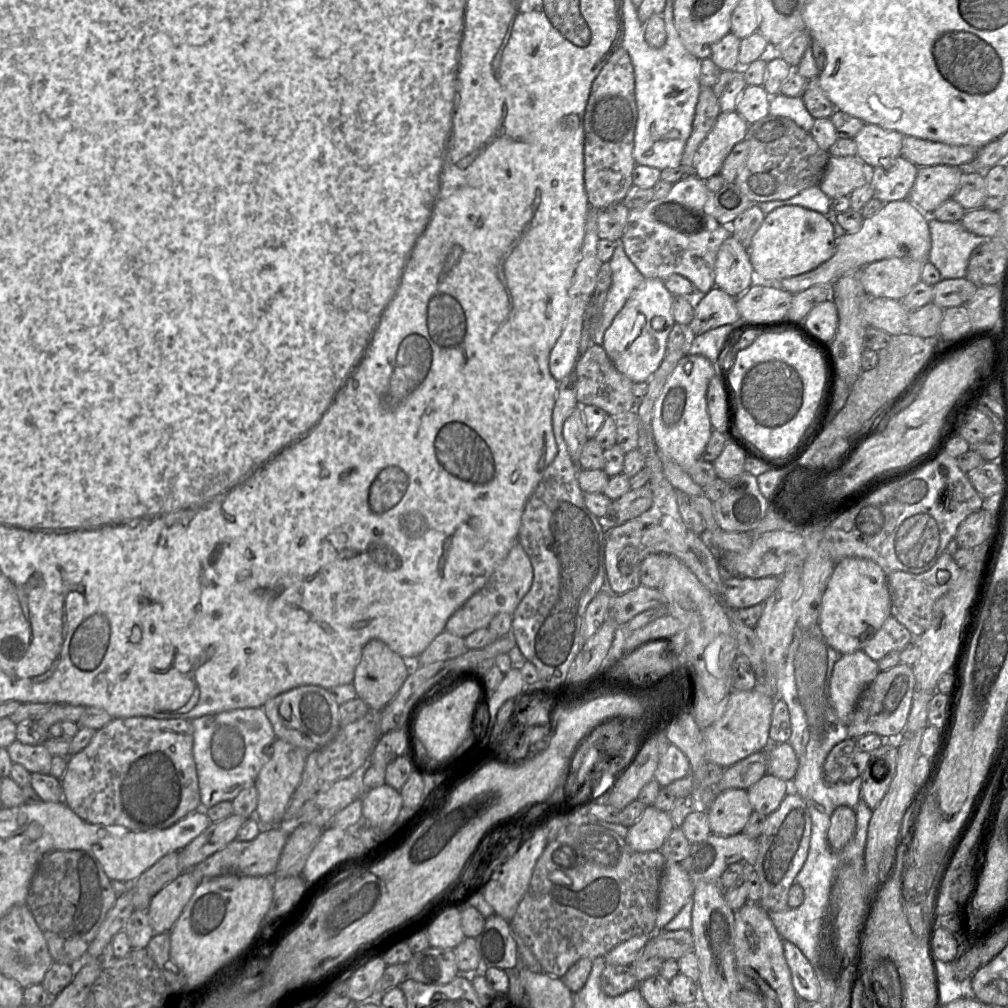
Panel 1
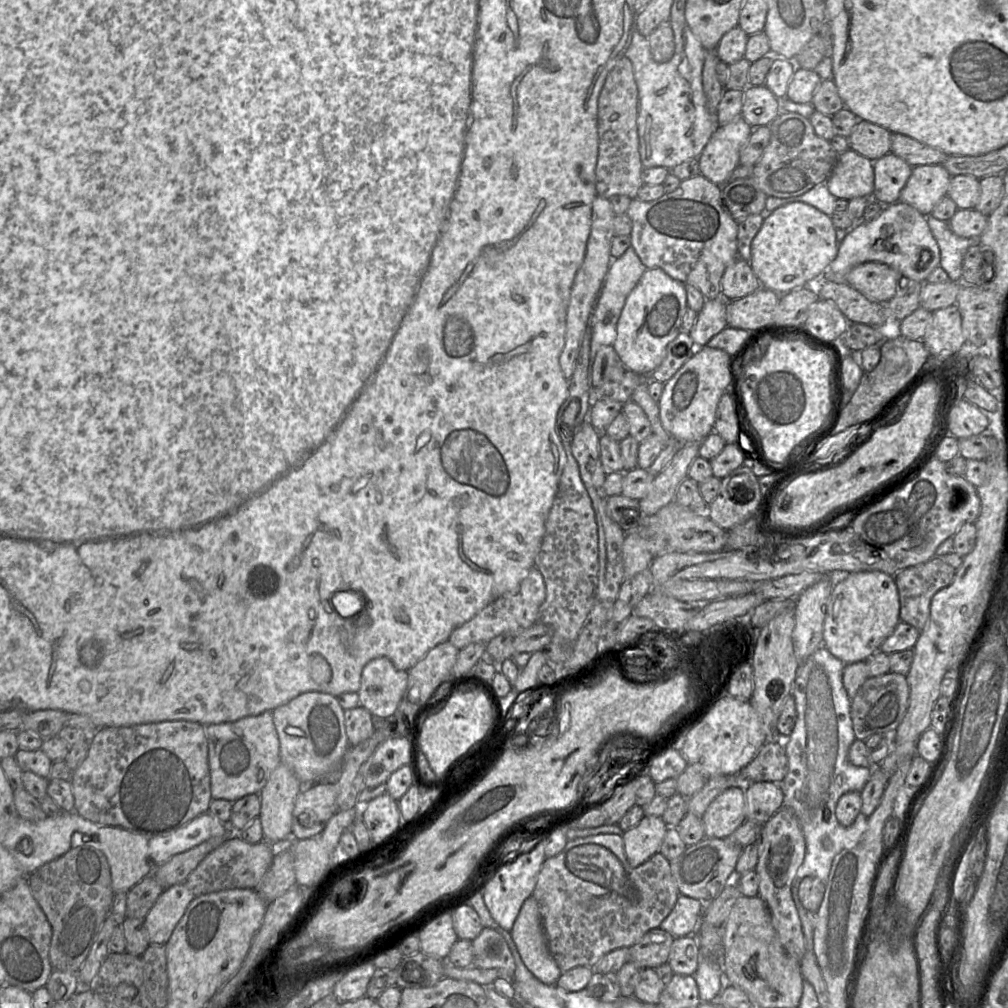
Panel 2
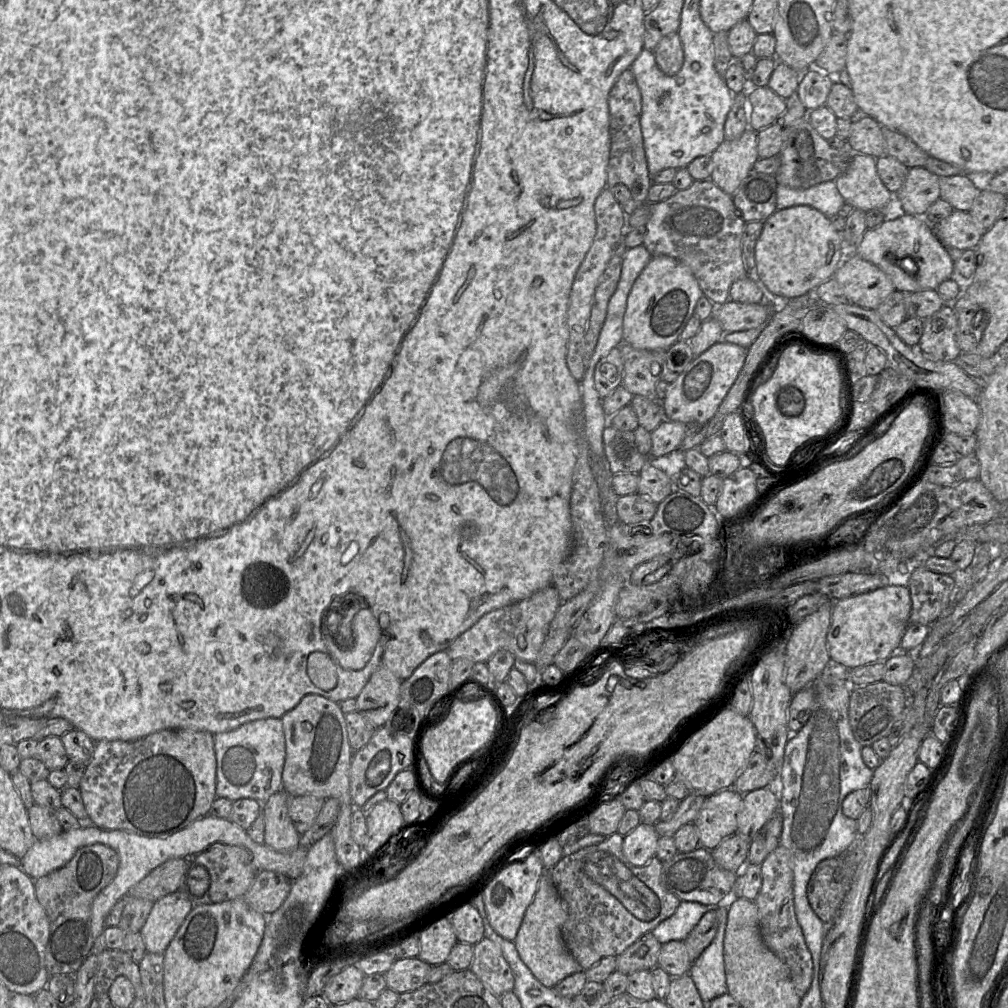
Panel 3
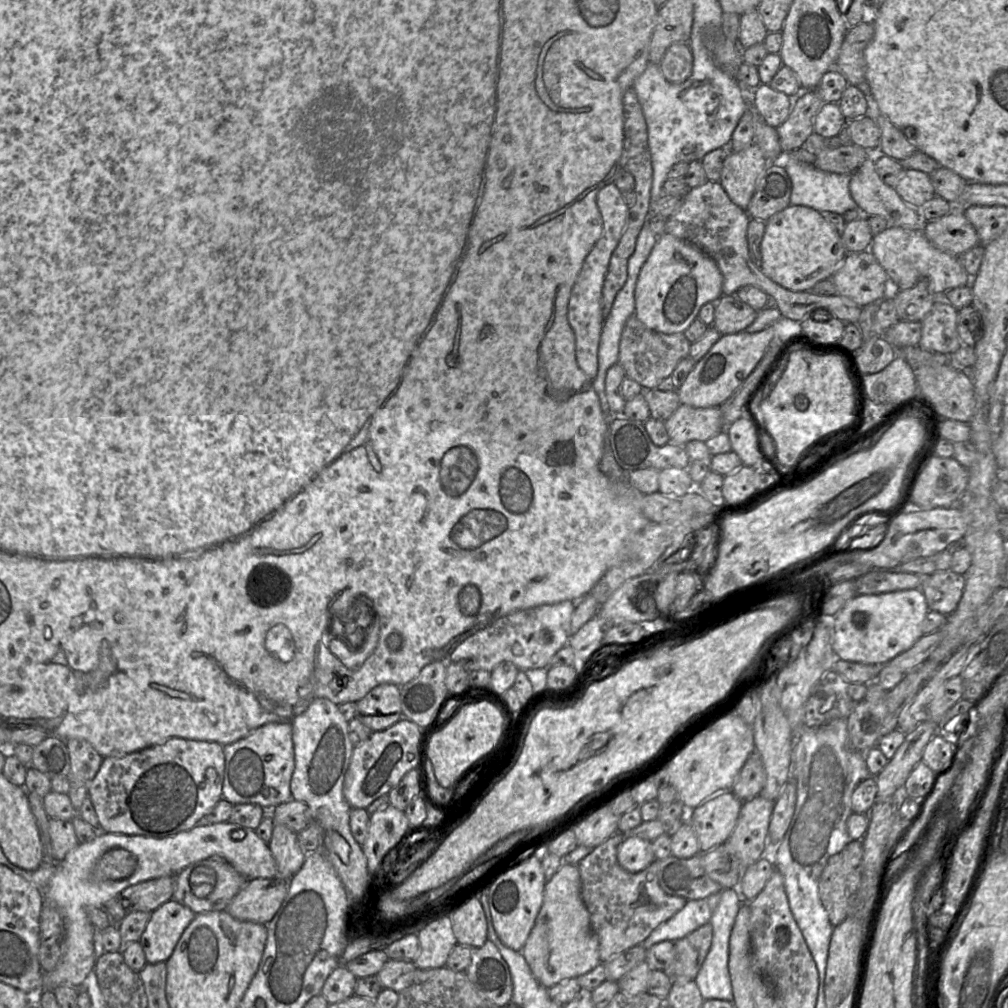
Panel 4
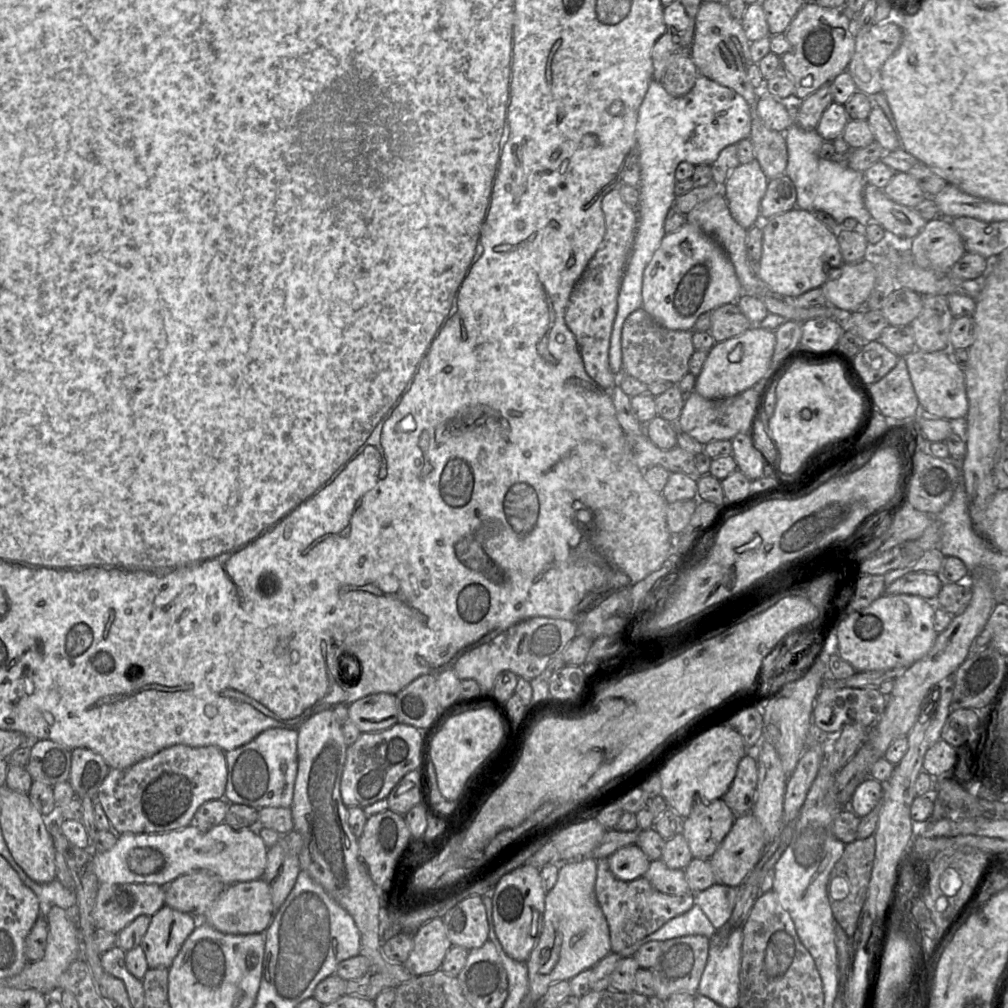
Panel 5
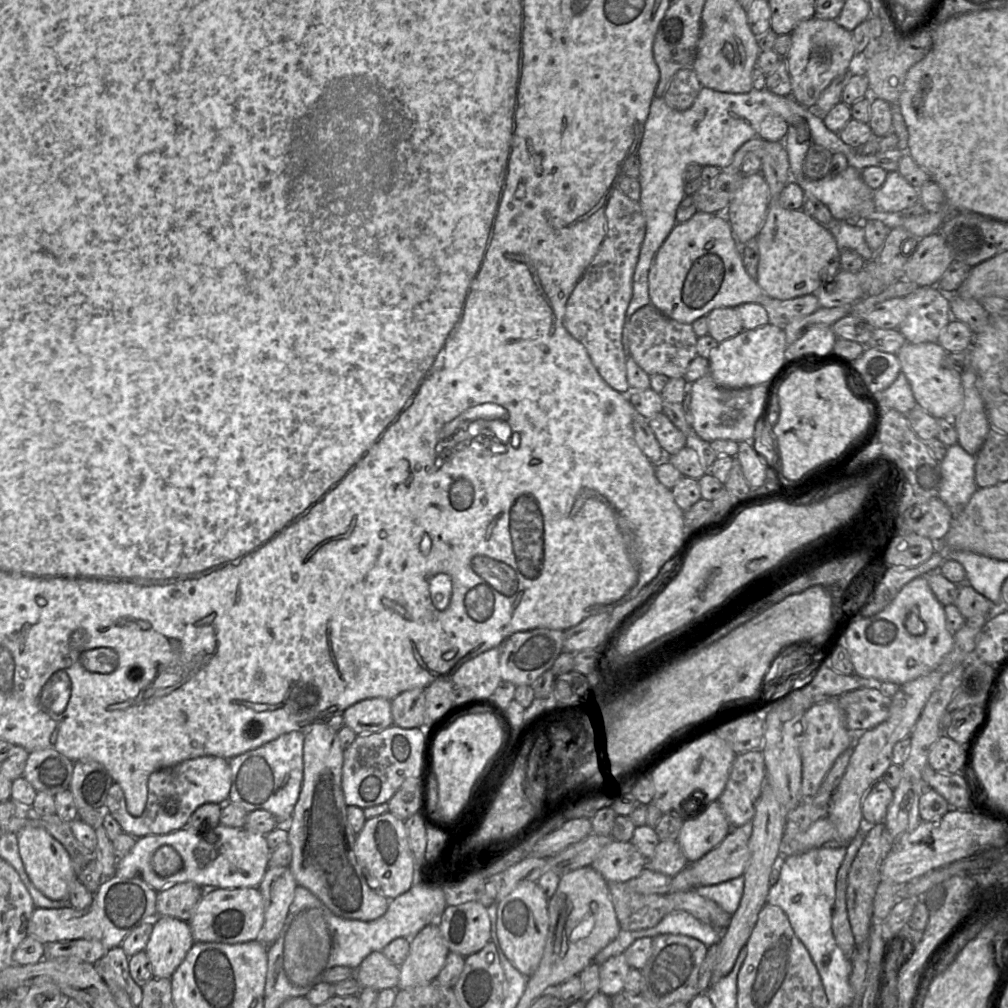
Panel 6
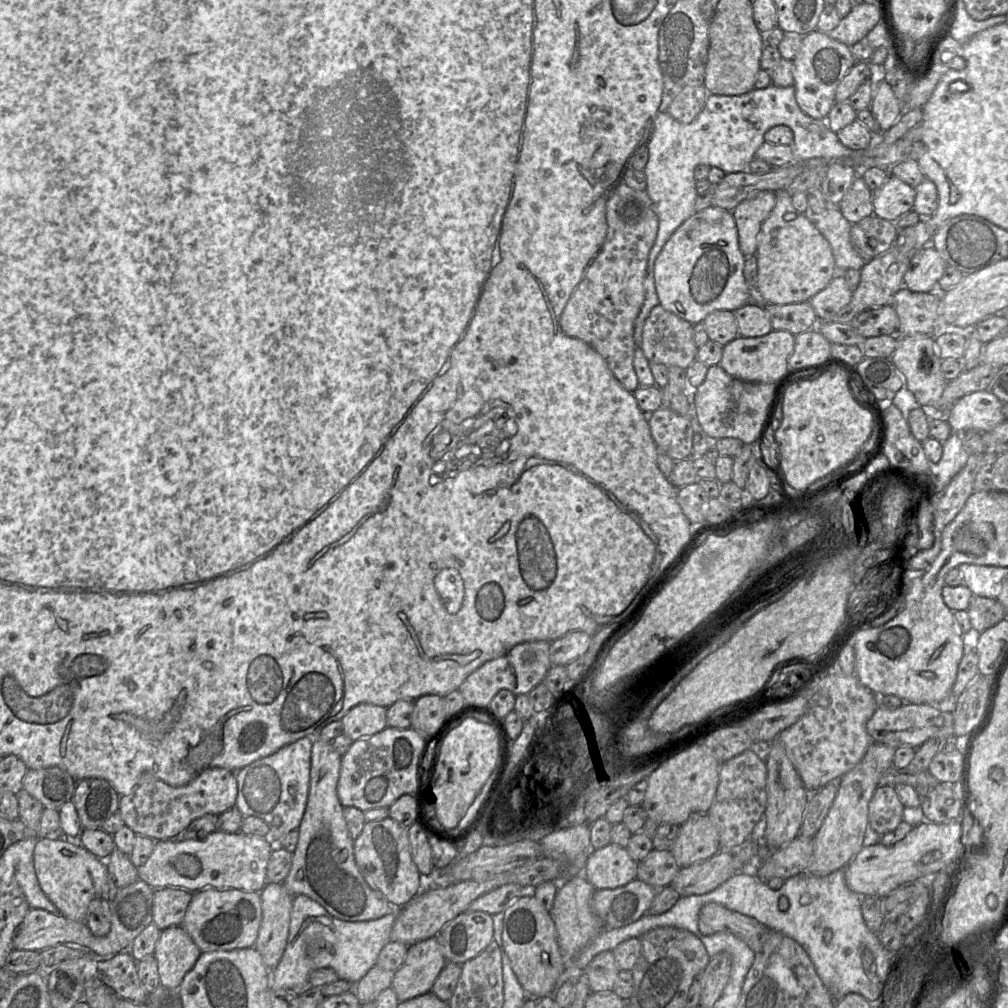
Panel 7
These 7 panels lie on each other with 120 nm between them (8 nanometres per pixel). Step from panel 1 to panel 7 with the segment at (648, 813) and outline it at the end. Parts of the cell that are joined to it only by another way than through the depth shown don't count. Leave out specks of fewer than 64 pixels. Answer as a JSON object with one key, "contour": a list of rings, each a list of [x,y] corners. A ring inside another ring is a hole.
{"contour":[[[610,843],[591,853],[583,876],[595,889],[615,889],[635,880],[637,868],[626,848]]]}

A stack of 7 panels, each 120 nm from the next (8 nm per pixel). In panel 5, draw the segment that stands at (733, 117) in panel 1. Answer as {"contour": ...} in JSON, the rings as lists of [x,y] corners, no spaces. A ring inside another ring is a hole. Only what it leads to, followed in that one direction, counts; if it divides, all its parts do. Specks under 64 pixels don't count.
{"contour":[[[754,158],[749,163],[740,163],[723,184],[731,216],[746,230],[761,223],[760,202],[765,195],[768,181]]]}

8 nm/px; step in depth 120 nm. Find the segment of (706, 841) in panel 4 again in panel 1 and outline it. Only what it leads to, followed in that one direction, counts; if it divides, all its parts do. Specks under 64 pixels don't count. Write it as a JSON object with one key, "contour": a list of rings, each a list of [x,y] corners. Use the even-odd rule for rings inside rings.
{"contour":[[[732,788],[718,793],[706,811],[711,833],[719,836],[742,833],[752,811],[747,790]]]}

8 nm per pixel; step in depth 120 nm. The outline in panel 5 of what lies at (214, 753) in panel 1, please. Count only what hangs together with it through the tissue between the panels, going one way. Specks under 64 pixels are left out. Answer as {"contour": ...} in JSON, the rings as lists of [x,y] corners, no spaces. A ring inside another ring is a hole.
{"contour":[[[270,728],[247,744],[225,752],[227,783],[224,799],[229,804],[243,804],[256,810],[290,808],[298,771],[297,739],[297,729]]]}

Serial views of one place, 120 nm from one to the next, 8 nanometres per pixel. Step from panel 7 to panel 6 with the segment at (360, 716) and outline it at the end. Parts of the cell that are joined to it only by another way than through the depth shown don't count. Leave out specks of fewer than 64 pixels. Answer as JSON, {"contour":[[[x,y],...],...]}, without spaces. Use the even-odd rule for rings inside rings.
{"contour":[[[371,698],[359,701],[342,713],[345,726],[356,735],[376,733],[393,725],[391,701]]]}

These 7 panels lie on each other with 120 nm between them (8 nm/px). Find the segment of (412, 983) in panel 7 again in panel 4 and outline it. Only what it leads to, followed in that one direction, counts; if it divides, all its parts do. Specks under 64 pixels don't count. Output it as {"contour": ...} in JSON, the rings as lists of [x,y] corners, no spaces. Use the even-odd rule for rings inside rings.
{"contour":[[[441,916],[421,925],[418,927],[417,936],[419,953],[413,961],[415,967],[418,969],[445,967],[449,954],[457,945],[451,918]]]}

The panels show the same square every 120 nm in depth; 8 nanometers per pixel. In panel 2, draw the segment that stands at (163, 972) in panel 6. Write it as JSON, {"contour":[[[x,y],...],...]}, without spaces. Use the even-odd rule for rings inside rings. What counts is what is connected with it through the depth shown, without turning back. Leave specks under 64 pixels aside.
{"contour":[[[184,883],[164,889],[144,918],[150,944],[165,945],[168,942],[194,898],[195,895]]]}

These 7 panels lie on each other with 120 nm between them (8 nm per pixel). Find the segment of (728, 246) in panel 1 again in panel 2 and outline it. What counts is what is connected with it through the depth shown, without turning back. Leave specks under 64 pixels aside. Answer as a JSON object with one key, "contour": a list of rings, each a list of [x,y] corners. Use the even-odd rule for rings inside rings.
{"contour":[[[737,258],[722,275],[721,297],[724,300],[735,300],[749,295],[761,287],[749,262]]]}

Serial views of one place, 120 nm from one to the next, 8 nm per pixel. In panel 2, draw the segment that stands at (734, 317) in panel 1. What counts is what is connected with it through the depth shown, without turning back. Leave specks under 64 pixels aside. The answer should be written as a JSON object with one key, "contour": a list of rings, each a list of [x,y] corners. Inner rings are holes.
{"contour":[[[722,297],[706,299],[703,308],[697,313],[696,321],[689,335],[696,347],[705,346],[708,341],[722,331],[727,324],[726,305],[728,301]]]}

